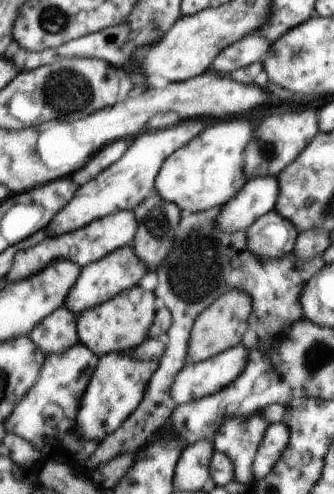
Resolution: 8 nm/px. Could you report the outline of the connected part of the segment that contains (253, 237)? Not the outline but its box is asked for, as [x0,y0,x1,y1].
[245,210,297,262]

